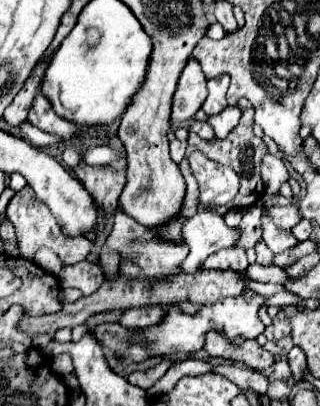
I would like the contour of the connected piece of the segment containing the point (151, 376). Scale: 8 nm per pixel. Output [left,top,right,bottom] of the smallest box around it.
[128,360,170,390]

